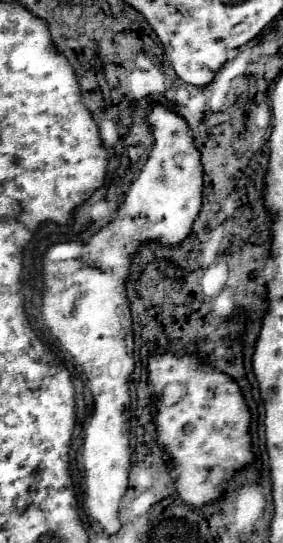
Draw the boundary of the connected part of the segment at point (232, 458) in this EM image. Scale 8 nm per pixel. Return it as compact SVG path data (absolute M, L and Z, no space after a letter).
M164 353L164 355L152 355L148 361L148 383L150 383L150 371L174 371L174 381L164 381L164 383L176 383L176 385L192 385L186 391L186 397L182 397L174 407L160 407L160 415L156 419L158 425L158 439L160 445L166 447L166 451L172 457L172 477L176 483L176 491L178 495L192 507L202 507L204 503L212 503L214 499L218 499L222 495L222 487L224 481L214 481L212 479L212 471L214 469L224 469L226 479L240 469L246 463L252 463L254 455L250 451L250 411L242 399L240 387L224 373L218 371L210 371L210 367L204 367L196 355L184 355L184 357L174 357L172 353Z

